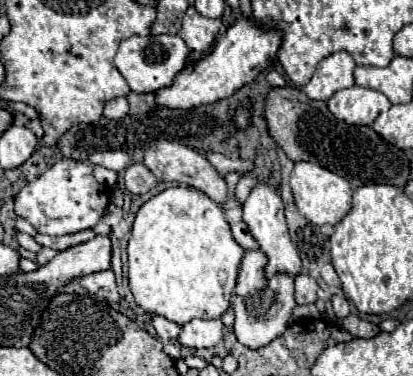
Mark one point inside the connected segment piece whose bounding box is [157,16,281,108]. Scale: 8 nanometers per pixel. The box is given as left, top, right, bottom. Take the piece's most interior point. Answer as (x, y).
(242, 54)

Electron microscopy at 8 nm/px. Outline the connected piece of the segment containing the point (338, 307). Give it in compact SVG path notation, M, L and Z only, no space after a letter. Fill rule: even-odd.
M333 296L331 302L333 302L333 312L335 312L337 318L345 318L345 316L349 316L351 306L349 306L349 302L347 302L343 296Z

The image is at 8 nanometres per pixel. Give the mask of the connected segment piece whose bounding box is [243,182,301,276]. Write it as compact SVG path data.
M259 182L251 190L249 198L243 202L243 220L249 226L253 238L259 242L259 248L269 258L269 264L265 268L267 276L273 276L277 272L287 272L291 276L301 274L301 258L299 258L299 254L289 238L289 232L287 232L287 222L285 222L285 214L283 214L283 200L271 182Z

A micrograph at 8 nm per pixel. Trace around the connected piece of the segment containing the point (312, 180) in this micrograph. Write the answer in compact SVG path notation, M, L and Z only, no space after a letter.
M297 162L291 174L291 190L295 196L297 210L313 224L323 226L323 224L337 224L349 210L351 210L351 184L335 174L329 172L327 168L311 162Z

